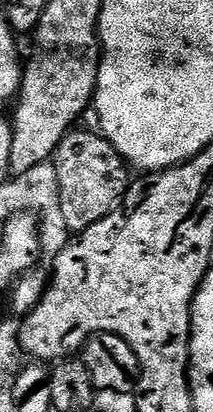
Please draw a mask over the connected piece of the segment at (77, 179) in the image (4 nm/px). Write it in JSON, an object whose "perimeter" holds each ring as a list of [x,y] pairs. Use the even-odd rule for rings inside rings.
{"perimeter":[[[79,128],[66,133],[53,154],[59,184],[58,205],[71,235],[83,233],[120,208],[129,188],[129,166],[123,156],[108,143],[102,132],[90,133]]]}

